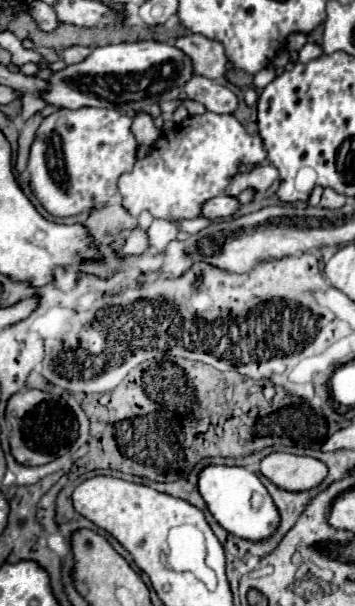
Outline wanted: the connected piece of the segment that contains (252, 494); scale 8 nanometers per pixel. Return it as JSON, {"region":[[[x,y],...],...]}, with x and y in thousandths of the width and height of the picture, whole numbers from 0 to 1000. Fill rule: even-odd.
{"region":[[[586,769],[563,782],[558,795],[563,815],[586,832],[586,842],[608,855],[608,861],[648,881],[710,891],[710,894],[738,894],[755,891],[789,868],[789,845],[732,795],[732,789],[704,779],[699,772],[676,769]]]}

